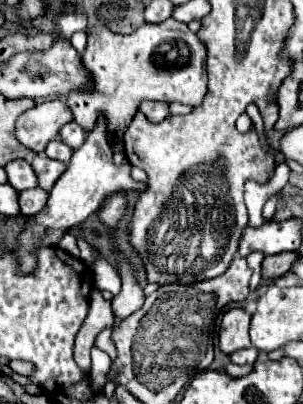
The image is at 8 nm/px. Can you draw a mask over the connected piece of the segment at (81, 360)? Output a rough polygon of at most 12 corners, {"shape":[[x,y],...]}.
{"shape":[[95,288],[74,341],[74,361],[90,371],[96,335],[114,323],[111,301]]}

